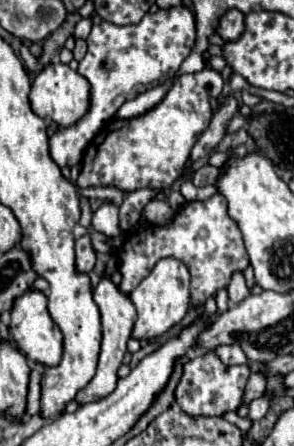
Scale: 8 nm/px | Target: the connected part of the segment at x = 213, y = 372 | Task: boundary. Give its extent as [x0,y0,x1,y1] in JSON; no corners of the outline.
[175,352,251,416]

